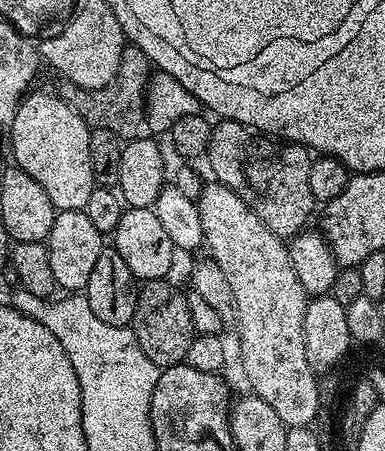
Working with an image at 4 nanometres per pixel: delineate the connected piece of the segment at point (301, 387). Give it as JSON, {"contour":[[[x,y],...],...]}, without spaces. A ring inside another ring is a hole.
{"contour":[[[218,180],[208,181],[204,185],[197,205],[206,249],[211,249],[210,257],[221,268],[221,272],[225,272],[225,280],[229,280],[229,292],[233,292],[233,325],[239,329],[239,354],[243,357],[243,370],[250,384],[250,391],[272,405],[273,410],[289,428],[312,425],[318,417],[316,414],[319,410],[320,383],[305,356],[303,325],[309,295],[301,288],[297,272],[293,272],[293,264],[287,251],[288,243],[271,231],[248,208],[245,200],[237,196],[237,192],[233,192]]]}

